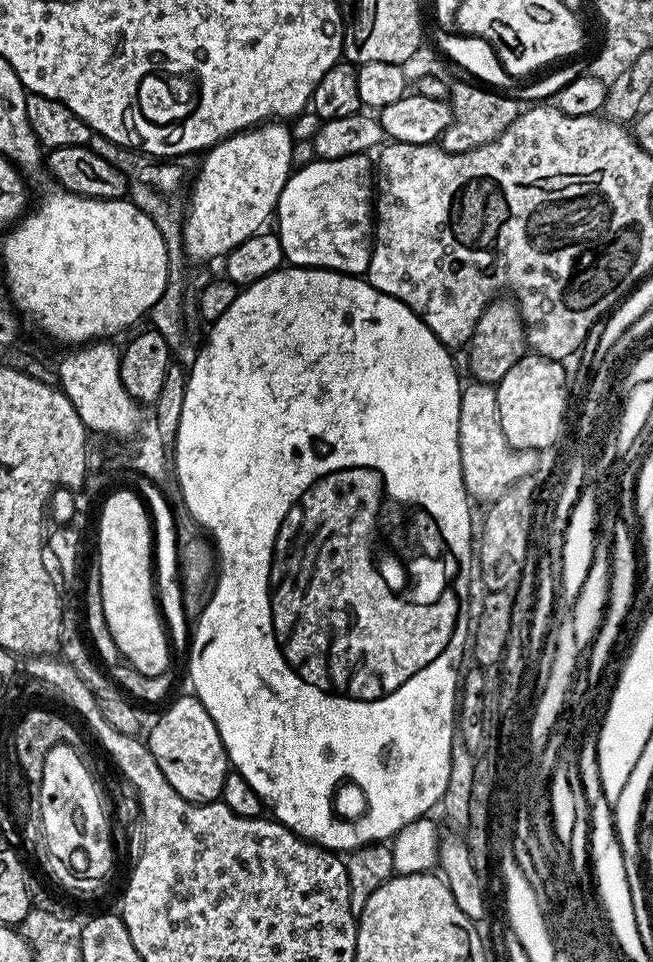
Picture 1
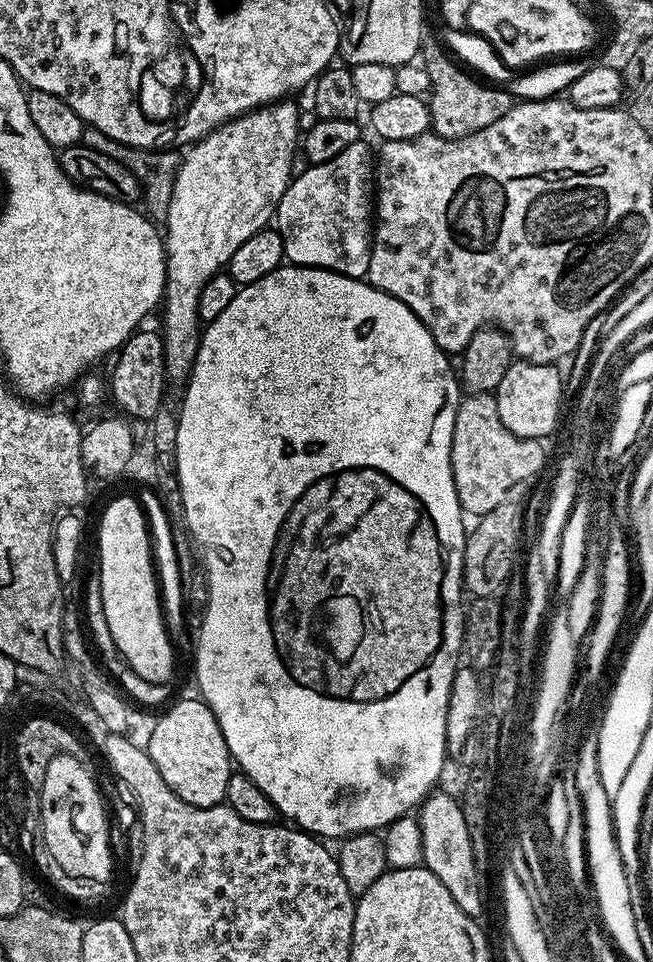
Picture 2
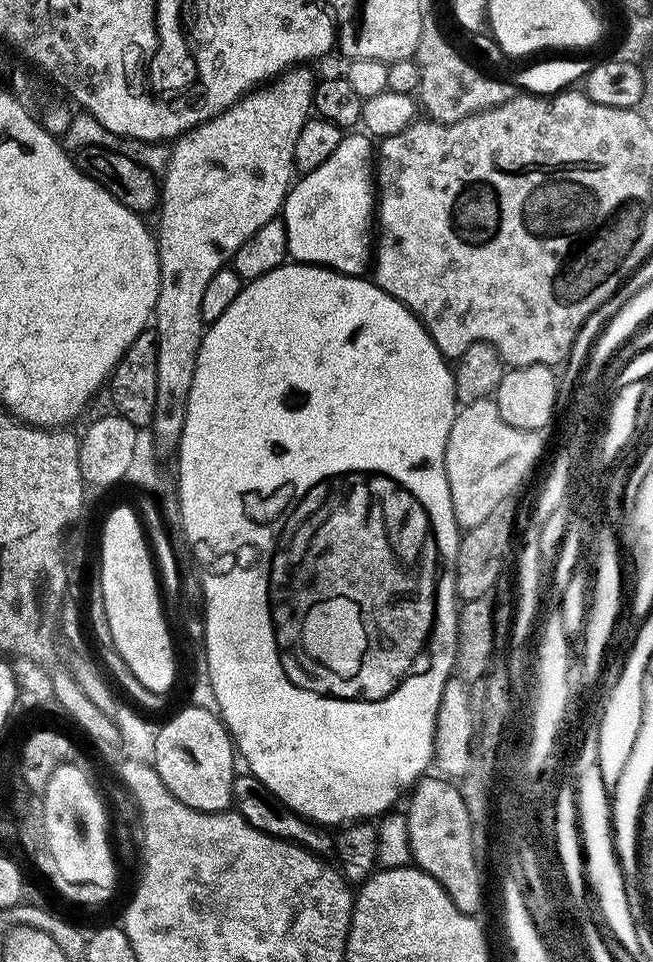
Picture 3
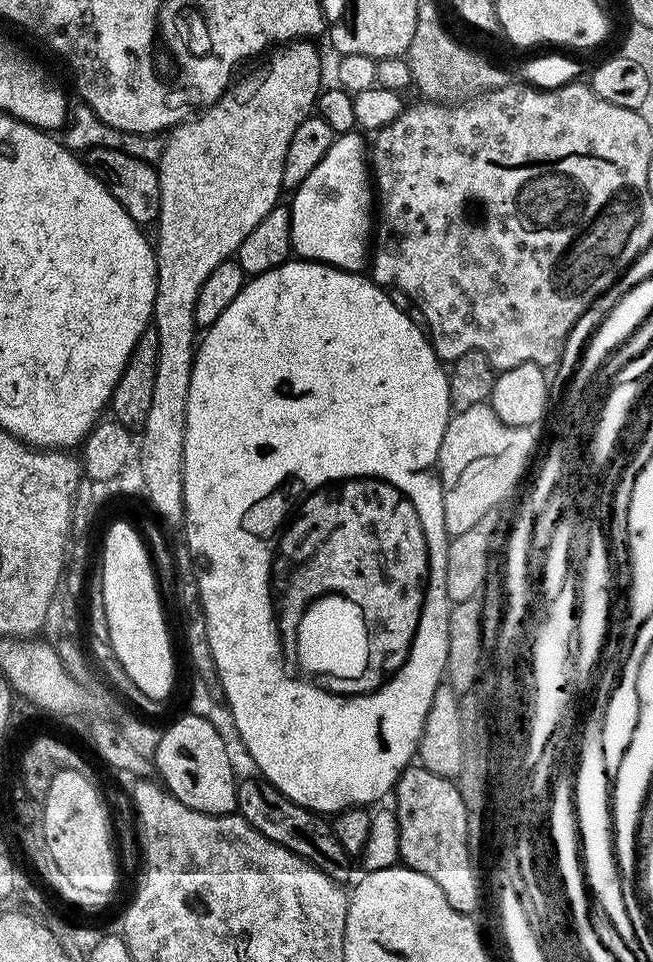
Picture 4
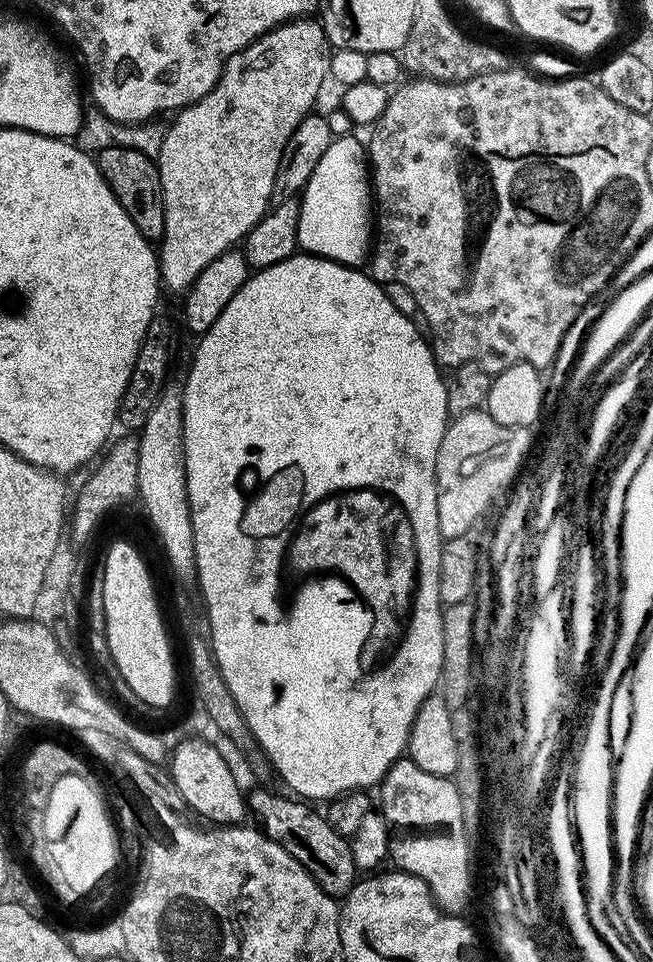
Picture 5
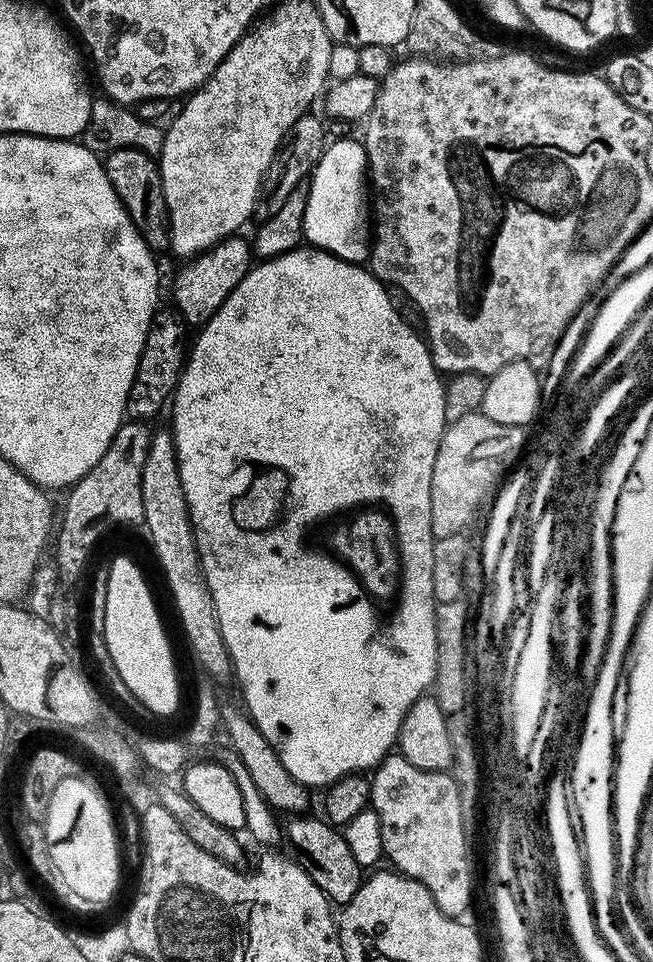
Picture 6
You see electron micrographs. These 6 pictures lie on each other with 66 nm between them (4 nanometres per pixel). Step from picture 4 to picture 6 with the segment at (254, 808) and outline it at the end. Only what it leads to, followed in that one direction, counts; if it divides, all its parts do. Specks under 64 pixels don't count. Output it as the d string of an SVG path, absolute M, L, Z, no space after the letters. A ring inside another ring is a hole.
M293 815L289 819L292 821L283 825L283 835L292 843L292 848L296 851L295 859L310 874L313 882L327 894L333 905L346 905L350 902L350 898L354 898L354 894L358 894L362 883L362 869L354 858L343 831L319 815L316 815L317 817L310 815Z

